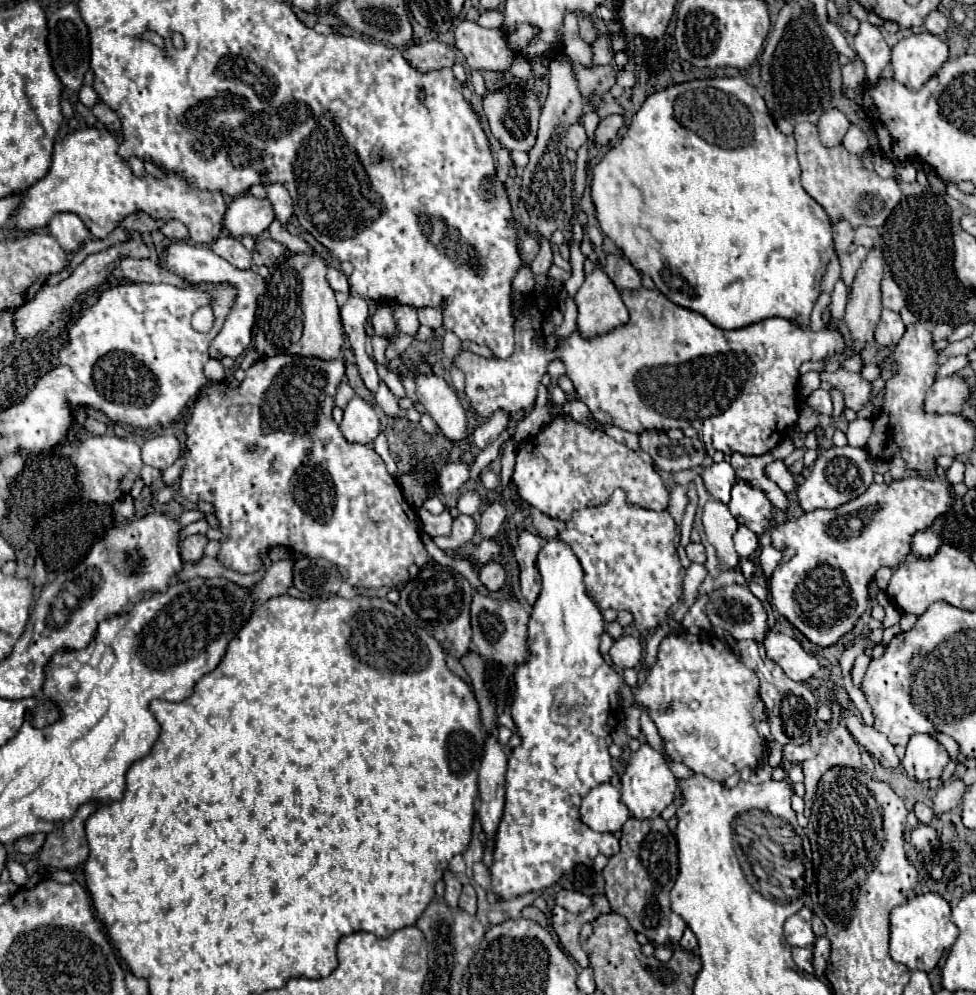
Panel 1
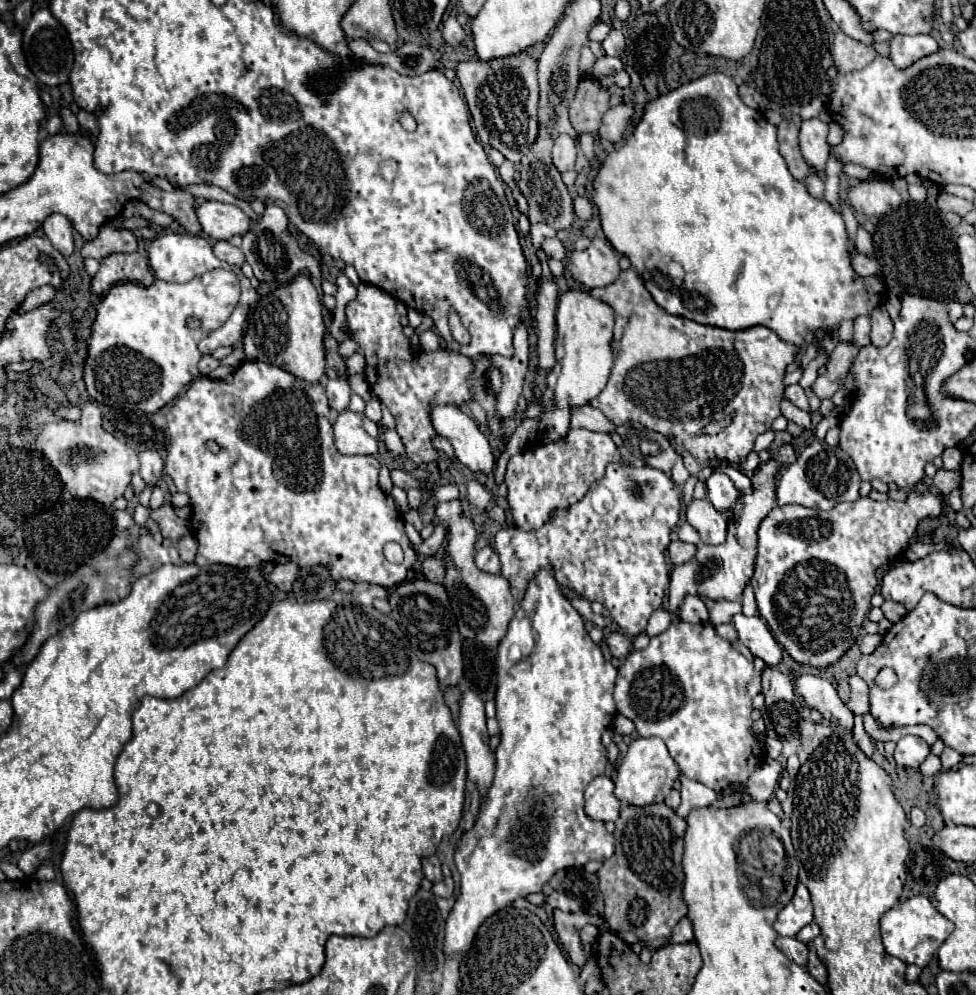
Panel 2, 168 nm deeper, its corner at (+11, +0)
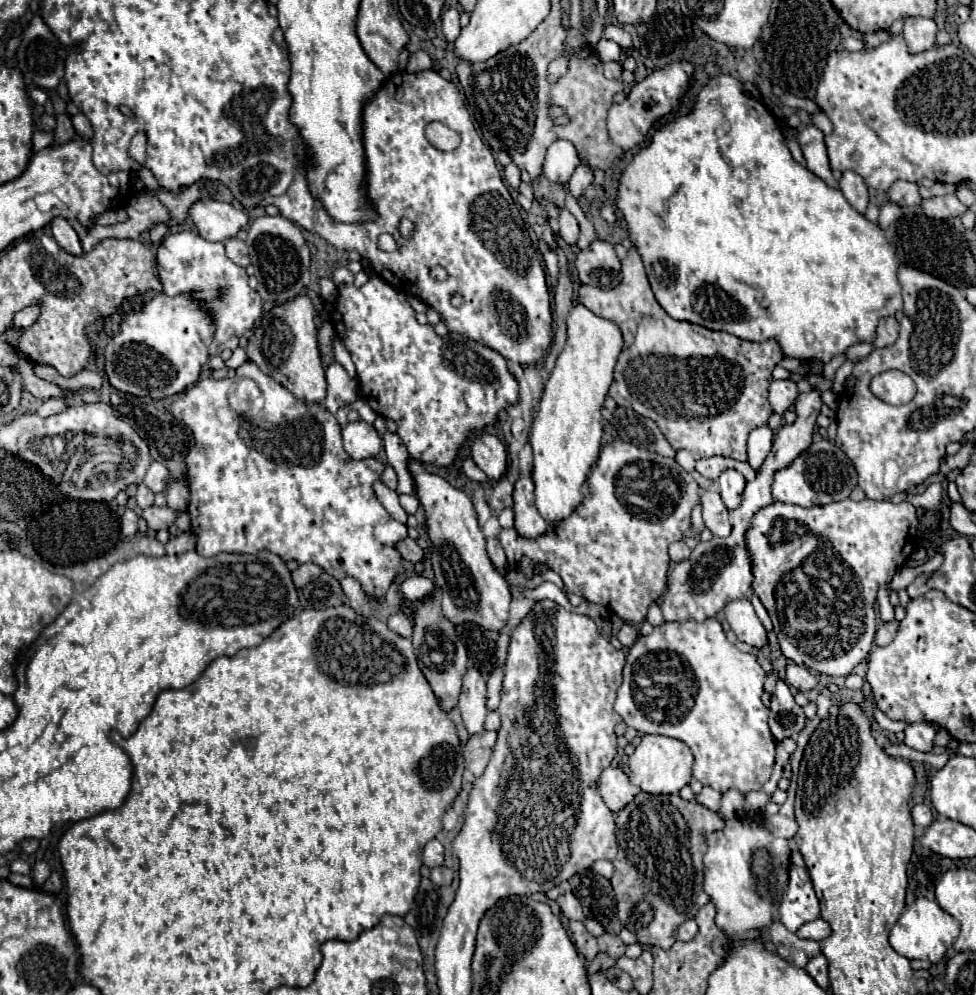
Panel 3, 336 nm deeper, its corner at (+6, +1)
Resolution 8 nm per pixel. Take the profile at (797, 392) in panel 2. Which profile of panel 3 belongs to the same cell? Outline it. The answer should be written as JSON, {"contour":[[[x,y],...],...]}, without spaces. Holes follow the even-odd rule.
{"contour":[[[774,380],[770,384],[768,400],[770,400],[774,412],[778,412],[782,416],[790,406],[794,406],[798,394],[800,392],[798,392],[796,382],[792,382],[792,380]]]}

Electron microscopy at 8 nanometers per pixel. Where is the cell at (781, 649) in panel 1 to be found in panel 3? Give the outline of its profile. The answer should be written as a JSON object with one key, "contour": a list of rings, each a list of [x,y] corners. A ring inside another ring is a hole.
{"contour":[[[746,598],[728,602],[724,608],[724,614],[726,614],[726,620],[740,642],[746,642],[758,650],[770,644],[766,628],[762,626],[760,618],[756,616],[752,604]]]}

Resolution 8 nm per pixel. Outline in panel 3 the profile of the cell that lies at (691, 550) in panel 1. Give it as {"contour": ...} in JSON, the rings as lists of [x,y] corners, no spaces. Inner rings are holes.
{"contour":[[[684,540],[672,542],[668,550],[670,550],[670,558],[672,558],[674,562],[682,562],[682,560],[686,560],[686,558],[690,556],[690,548],[686,546],[686,542],[684,542]]]}

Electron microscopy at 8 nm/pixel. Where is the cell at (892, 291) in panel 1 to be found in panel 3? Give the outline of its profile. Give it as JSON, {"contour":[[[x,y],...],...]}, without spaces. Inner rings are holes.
{"contour":[[[846,170],[844,176],[840,178],[840,190],[842,194],[846,196],[846,200],[850,202],[850,206],[860,212],[860,214],[866,214],[866,208],[868,208],[868,188],[862,180],[860,174],[852,172],[852,170]]]}

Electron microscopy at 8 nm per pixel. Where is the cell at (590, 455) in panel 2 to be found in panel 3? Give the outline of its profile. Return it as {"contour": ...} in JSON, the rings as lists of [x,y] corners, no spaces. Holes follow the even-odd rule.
{"contour":[[[520,474],[512,496],[514,496],[514,514],[516,514],[514,528],[526,538],[536,538],[536,536],[544,534],[548,530],[548,522],[536,510],[532,476]]]}

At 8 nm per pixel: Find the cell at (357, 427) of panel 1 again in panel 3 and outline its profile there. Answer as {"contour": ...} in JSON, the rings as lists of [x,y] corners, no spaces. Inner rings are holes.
{"contour":[[[364,420],[348,422],[342,428],[342,440],[344,440],[344,450],[354,460],[374,458],[376,454],[382,452],[382,438],[380,438],[380,434],[374,430],[372,424],[366,424]]]}

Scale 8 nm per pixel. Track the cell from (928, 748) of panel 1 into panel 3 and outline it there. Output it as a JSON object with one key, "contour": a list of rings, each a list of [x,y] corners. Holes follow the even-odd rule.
{"contour":[[[916,722],[916,724],[910,724],[906,730],[904,730],[906,738],[904,738],[904,744],[918,750],[918,752],[932,752],[934,748],[934,728],[932,724],[928,722]]]}

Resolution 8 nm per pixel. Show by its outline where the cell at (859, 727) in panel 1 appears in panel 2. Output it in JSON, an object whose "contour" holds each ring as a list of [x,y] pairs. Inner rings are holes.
{"contour":[[[799,675],[795,679],[795,693],[805,699],[805,703],[813,709],[817,709],[823,719],[835,721],[841,727],[853,727],[853,713],[845,707],[845,703],[839,699],[835,687],[819,677],[819,675]]]}

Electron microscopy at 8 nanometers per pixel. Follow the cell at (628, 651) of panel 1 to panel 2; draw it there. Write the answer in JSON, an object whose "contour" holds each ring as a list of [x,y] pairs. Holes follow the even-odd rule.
{"contour":[[[611,633],[611,637],[607,639],[607,645],[609,645],[613,657],[625,657],[633,647],[631,639],[623,633]]]}

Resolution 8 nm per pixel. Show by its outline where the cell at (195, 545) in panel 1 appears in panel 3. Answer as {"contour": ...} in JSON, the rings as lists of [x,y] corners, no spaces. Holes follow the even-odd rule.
{"contour":[[[148,506],[148,508],[144,508],[142,516],[148,522],[150,530],[170,528],[176,522],[176,512],[168,506]]]}

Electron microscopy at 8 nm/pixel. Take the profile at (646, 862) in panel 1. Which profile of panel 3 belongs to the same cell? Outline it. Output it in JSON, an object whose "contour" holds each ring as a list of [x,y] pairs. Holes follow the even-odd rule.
{"contour":[[[640,792],[618,814],[618,856],[612,862],[614,876],[610,882],[616,892],[618,918],[638,936],[640,944],[670,948],[676,942],[676,928],[686,918],[694,918],[708,902],[702,890],[704,834],[720,830],[722,822],[716,812],[682,800],[678,794],[652,796]]]}

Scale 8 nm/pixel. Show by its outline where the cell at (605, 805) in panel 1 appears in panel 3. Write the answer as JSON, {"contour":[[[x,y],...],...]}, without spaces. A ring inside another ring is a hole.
{"contour":[[[606,768],[596,782],[596,790],[612,812],[620,812],[640,792],[638,786],[630,784],[628,776],[620,768]]]}

